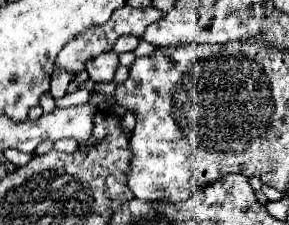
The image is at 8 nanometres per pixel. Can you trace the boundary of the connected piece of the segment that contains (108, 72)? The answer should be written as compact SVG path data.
M108 51L108 53L102 53L94 59L90 59L86 63L86 71L90 75L92 81L98 81L98 83L112 83L114 79L114 71L118 69L118 55L114 51Z

